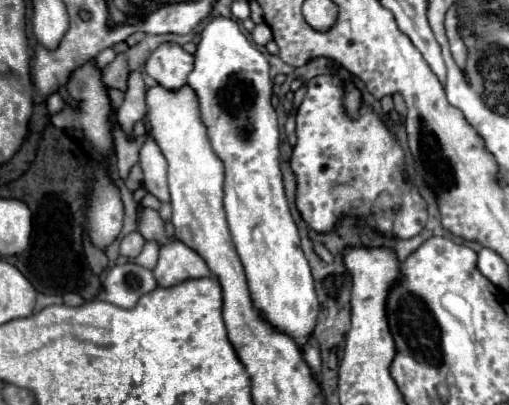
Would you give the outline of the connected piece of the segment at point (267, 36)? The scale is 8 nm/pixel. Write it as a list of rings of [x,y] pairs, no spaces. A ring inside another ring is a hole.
[[[257,24],[257,26],[253,28],[253,32],[251,32],[251,38],[253,38],[253,42],[255,42],[257,46],[265,46],[269,40],[273,40],[271,28],[269,28],[267,24]]]

